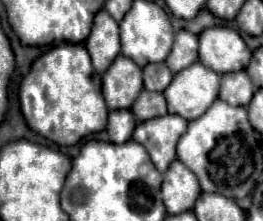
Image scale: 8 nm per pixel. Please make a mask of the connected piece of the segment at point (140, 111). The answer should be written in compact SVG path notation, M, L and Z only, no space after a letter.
M142 89L138 99L134 101L132 109L134 117L138 121L146 121L146 119L154 119L154 117L160 117L160 115L166 115L166 99L162 93L152 93L152 91L146 91Z

